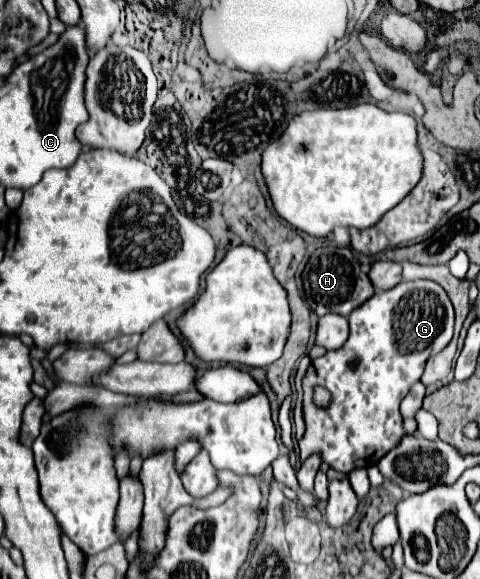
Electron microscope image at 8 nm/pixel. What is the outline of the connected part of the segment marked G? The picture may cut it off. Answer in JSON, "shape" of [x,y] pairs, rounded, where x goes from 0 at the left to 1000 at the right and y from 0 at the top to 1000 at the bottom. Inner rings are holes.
{"shape":[[[858,484],[858,487],[833,487],[813,501],[783,504],[771,518],[763,518],[725,546],[725,556],[729,556],[729,584],[721,587],[721,594],[704,604],[679,608],[667,618],[654,618],[633,646],[629,708],[638,746],[621,763],[629,794],[663,781],[671,784],[671,794],[679,801],[717,819],[725,819],[738,808],[767,808],[767,801],[779,805],[846,750],[838,743],[838,718],[829,698],[838,694],[838,684],[846,684],[854,667],[875,656],[892,618],[921,608],[942,587],[946,532],[929,501],[917,491],[900,484]],[[658,663],[688,674],[692,680],[688,705],[658,705],[650,698],[650,670]]]}

